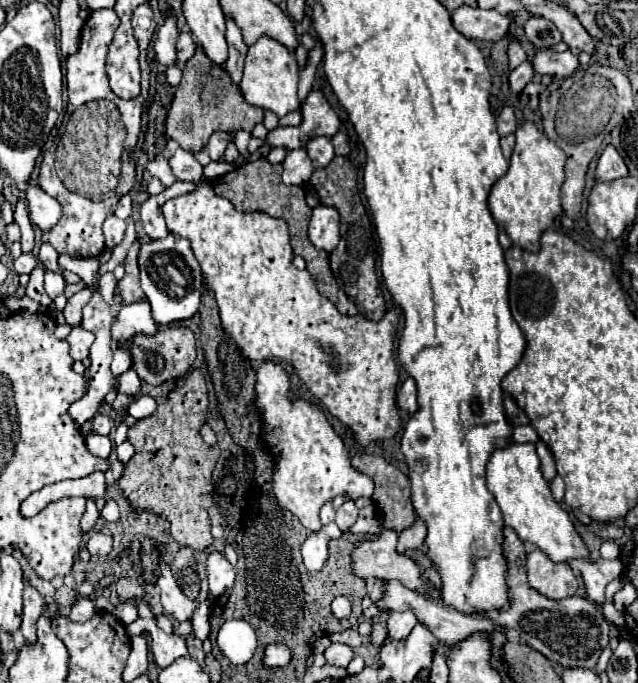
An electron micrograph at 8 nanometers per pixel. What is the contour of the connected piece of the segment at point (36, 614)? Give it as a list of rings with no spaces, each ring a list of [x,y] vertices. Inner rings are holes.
[[[26,584],[24,588],[24,608],[22,608],[22,626],[20,630],[24,632],[24,638],[28,642],[36,640],[36,620],[40,618],[44,608],[44,600],[36,588]]]

